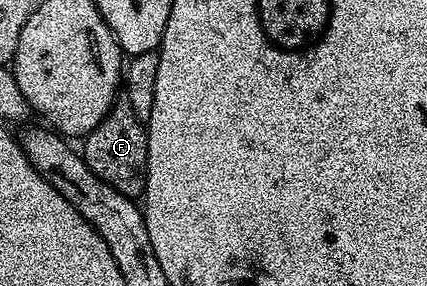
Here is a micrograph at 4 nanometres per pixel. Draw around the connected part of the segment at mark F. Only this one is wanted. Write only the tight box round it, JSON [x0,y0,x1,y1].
[83,101,149,197]

